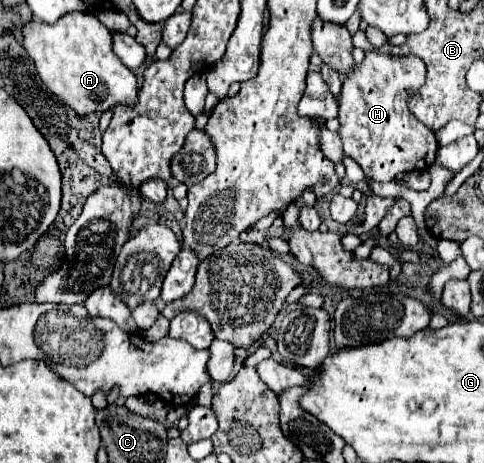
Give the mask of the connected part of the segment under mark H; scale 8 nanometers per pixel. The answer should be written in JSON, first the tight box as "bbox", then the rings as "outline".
{"bbox":[339,52,439,182],"outline":[[[365,52],[365,60],[343,80],[339,100],[339,134],[343,150],[345,156],[353,158],[375,182],[391,182],[399,172],[427,170],[435,162],[439,150],[435,132],[425,124],[419,124],[407,108],[407,90],[419,90],[423,80],[425,62],[421,58],[387,56],[381,52]]]}

